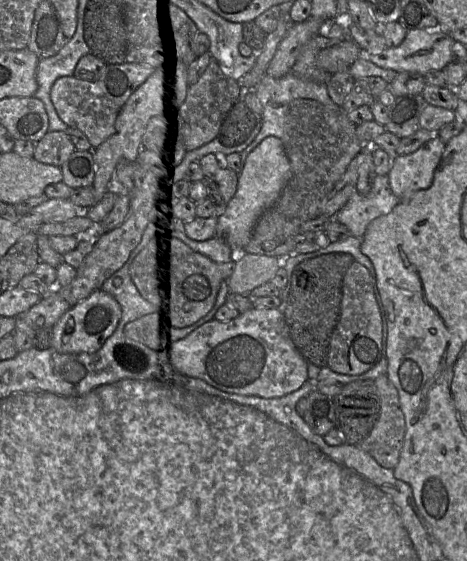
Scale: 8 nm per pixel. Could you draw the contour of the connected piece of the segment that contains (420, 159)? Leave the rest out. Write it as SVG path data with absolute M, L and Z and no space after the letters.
M437 135L415 152L394 157L388 177L391 191L399 200L432 185L445 146Z

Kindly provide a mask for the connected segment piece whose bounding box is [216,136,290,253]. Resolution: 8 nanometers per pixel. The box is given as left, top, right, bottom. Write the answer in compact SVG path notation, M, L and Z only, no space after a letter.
M276 136L266 137L246 158L239 174L236 193L219 213L216 237L222 238L233 250L244 252L256 222L280 197L288 181L289 172L290 163L282 140Z

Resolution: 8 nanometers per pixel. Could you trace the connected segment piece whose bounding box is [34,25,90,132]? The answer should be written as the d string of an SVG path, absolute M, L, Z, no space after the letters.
M76 25L72 38L56 55L40 59L36 70L38 89L34 96L45 106L49 131L65 132L68 127L58 116L51 100L51 89L54 82L61 77L73 76L79 59L89 53L83 37L83 29L78 30L78 25Z

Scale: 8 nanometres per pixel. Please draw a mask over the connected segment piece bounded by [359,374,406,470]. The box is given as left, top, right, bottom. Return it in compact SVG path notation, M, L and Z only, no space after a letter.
M382 374L374 381L381 401L381 412L369 436L367 436L359 445L364 451L373 456L381 466L393 470L399 462L404 444L406 434L405 415L400 404L398 390L388 375Z

